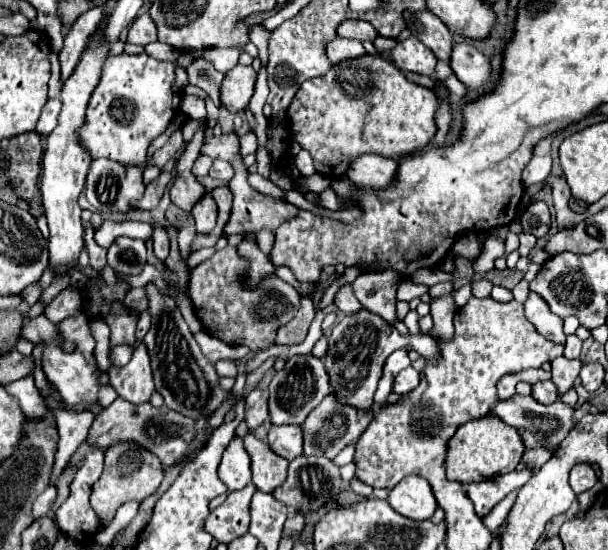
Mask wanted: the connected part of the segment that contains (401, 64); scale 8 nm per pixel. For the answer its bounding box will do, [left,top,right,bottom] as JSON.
[392,37,436,75]

